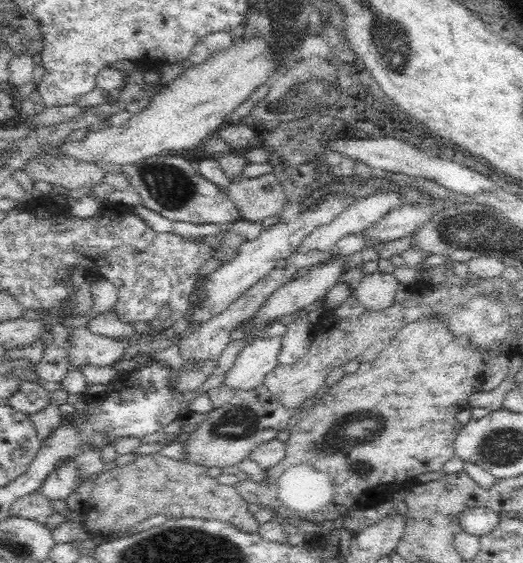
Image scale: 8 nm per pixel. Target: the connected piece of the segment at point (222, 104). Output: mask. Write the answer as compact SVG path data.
M262 37L255 39L235 39L233 46L228 51L217 53L211 60L203 64L195 64L190 69L185 69L178 79L166 85L155 98L149 101L149 108L135 114L130 121L119 127L99 127L91 133L86 133L81 141L65 141L56 148L60 157L76 159L83 163L114 163L114 165L129 165L139 163L143 159L153 157L170 151L189 149L212 138L214 133L230 122L230 116L235 114L235 109L249 98L251 93L263 83L272 82L275 67L279 67L277 59L283 59L279 54L271 54L269 46Z

